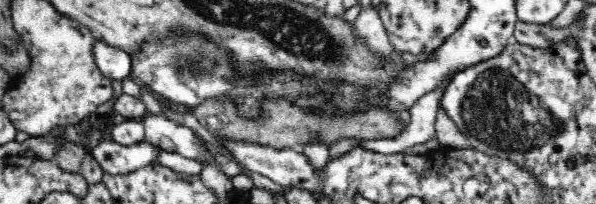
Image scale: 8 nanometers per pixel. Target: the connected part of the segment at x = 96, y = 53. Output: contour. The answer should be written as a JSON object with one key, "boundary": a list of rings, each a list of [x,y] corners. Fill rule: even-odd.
{"boundary":[[[94,38],[92,57],[98,70],[110,80],[123,80],[130,74],[130,53],[122,47],[114,47],[103,38]]]}

